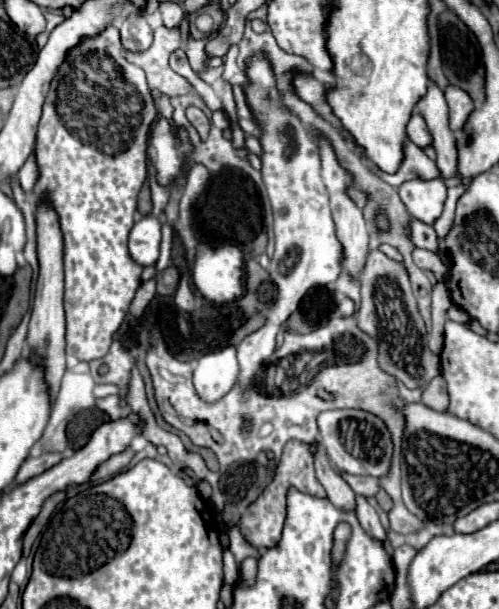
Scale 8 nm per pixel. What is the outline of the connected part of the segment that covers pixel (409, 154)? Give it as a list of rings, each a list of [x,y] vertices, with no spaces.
[[[404,141],[404,159],[402,159],[402,165],[396,173],[382,173],[382,169],[378,169],[376,165],[370,165],[370,169],[374,175],[378,175],[382,181],[390,183],[392,187],[398,187],[404,181],[414,179],[414,177],[420,177],[420,179],[438,177],[436,163],[430,161],[424,155],[424,151],[418,145],[414,145],[412,141]]]

